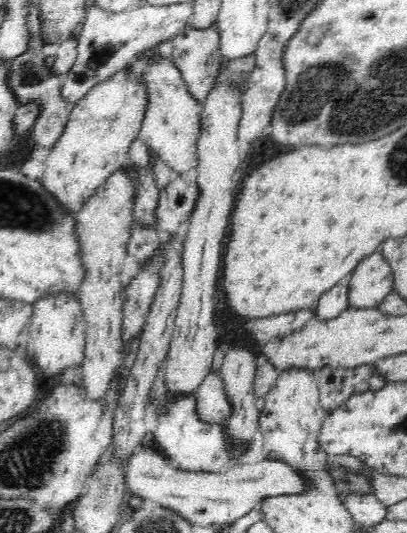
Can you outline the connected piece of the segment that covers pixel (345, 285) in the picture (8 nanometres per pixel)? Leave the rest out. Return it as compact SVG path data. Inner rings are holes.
M353 273L342 277L332 289L320 295L317 305L314 307L314 319L327 320L336 317L348 307L349 281Z

